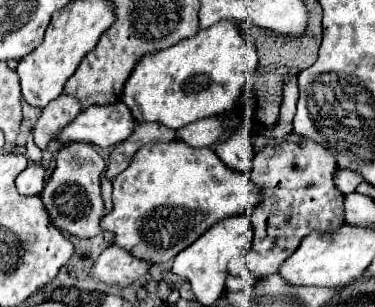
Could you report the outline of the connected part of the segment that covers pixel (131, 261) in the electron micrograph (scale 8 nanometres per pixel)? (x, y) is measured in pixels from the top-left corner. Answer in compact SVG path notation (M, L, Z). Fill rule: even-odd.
M108 246L92 268L92 278L110 286L128 286L150 272L150 262L132 256L120 246Z

